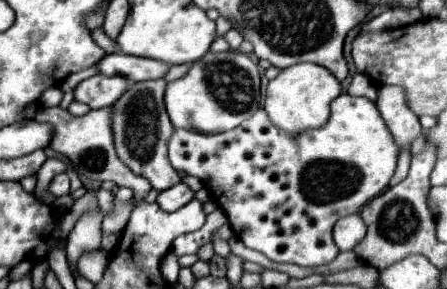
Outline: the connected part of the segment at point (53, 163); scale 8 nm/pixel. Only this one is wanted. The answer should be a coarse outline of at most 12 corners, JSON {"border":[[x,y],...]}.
{"border":[[47,159],[37,171],[35,195],[43,197],[51,179],[67,169],[61,159]]}

